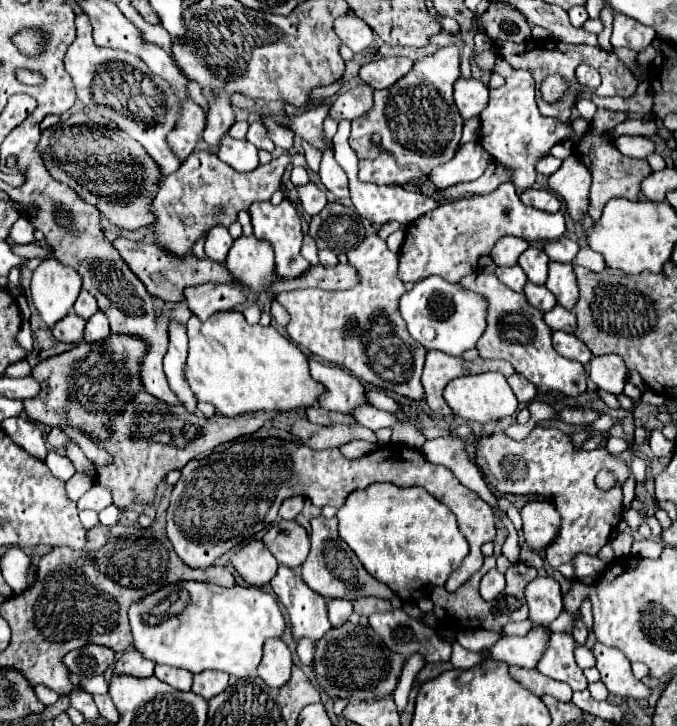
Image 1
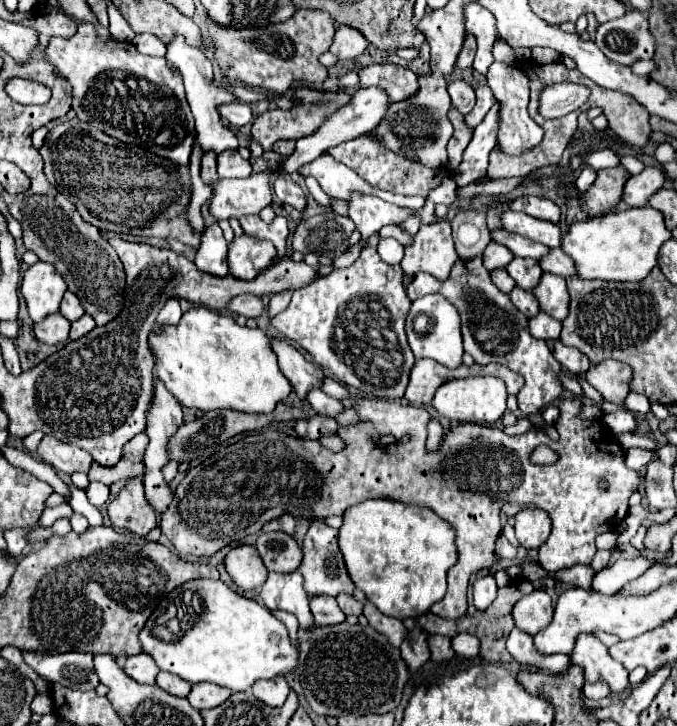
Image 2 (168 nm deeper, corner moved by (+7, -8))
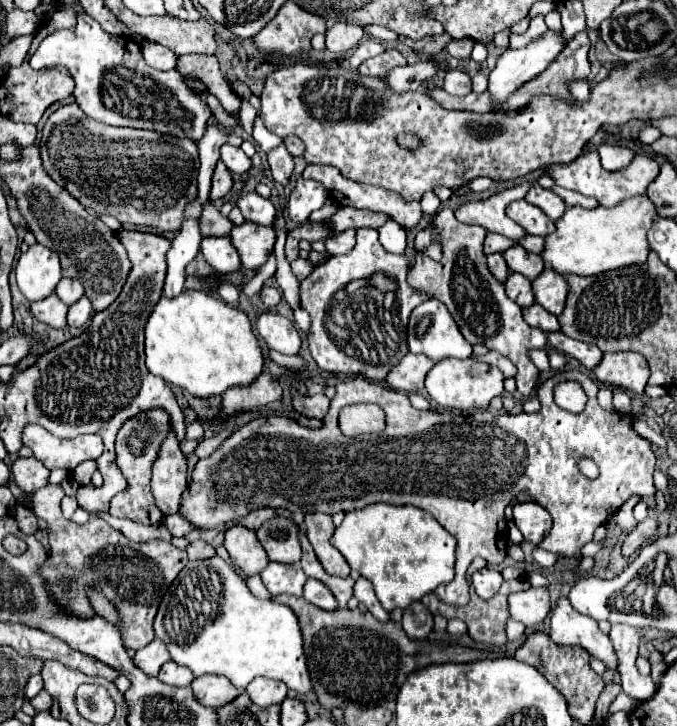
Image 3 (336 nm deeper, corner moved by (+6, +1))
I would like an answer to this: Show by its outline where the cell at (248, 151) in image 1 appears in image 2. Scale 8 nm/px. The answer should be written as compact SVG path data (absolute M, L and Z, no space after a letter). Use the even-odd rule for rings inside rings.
M223 151L217 157L217 171L219 177L235 179L235 177L249 177L251 163L239 155L239 151Z

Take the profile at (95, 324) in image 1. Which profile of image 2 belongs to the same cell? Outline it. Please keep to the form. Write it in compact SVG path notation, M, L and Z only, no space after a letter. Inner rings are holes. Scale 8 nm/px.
M85 313L81 319L77 319L77 321L73 321L73 323L71 323L71 339L75 341L75 339L79 339L79 337L87 335L93 327L95 327L93 317Z

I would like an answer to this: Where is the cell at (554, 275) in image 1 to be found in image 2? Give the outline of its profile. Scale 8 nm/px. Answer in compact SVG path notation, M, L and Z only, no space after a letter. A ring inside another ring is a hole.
M543 273L539 285L533 289L533 295L539 301L539 309L549 313L557 321L563 321L569 311L569 293L565 279L553 273Z

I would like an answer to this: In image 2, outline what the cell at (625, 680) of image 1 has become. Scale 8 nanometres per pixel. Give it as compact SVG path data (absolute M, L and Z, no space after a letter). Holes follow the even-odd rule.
M579 635L569 659L585 669L585 681L593 683L603 679L609 683L613 693L623 693L629 685L627 669L609 655L607 647L595 635Z

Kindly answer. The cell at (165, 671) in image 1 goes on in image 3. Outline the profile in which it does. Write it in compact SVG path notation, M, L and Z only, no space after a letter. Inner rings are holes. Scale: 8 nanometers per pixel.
M166 662L162 668L160 668L160 674L158 674L158 680L162 680L164 684L170 684L170 686L190 686L194 676L188 668L184 666L178 666L176 662Z

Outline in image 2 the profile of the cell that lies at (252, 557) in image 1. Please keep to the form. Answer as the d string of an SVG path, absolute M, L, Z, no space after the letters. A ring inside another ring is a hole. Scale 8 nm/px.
M237 545L225 555L225 571L241 591L257 589L267 579L267 569L253 545Z

